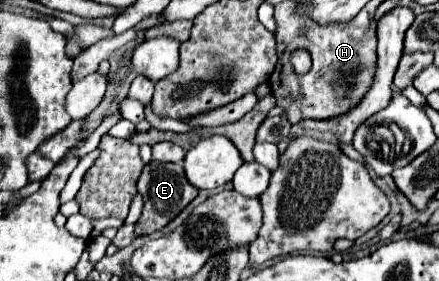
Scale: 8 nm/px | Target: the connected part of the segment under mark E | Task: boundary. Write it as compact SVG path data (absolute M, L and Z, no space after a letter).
M152 160L150 164L144 166L142 176L138 180L138 192L144 198L144 212L142 212L140 220L136 222L136 228L134 228L136 236L146 236L146 234L162 230L198 196L198 188L186 180L184 168L180 164L162 164L156 160Z

